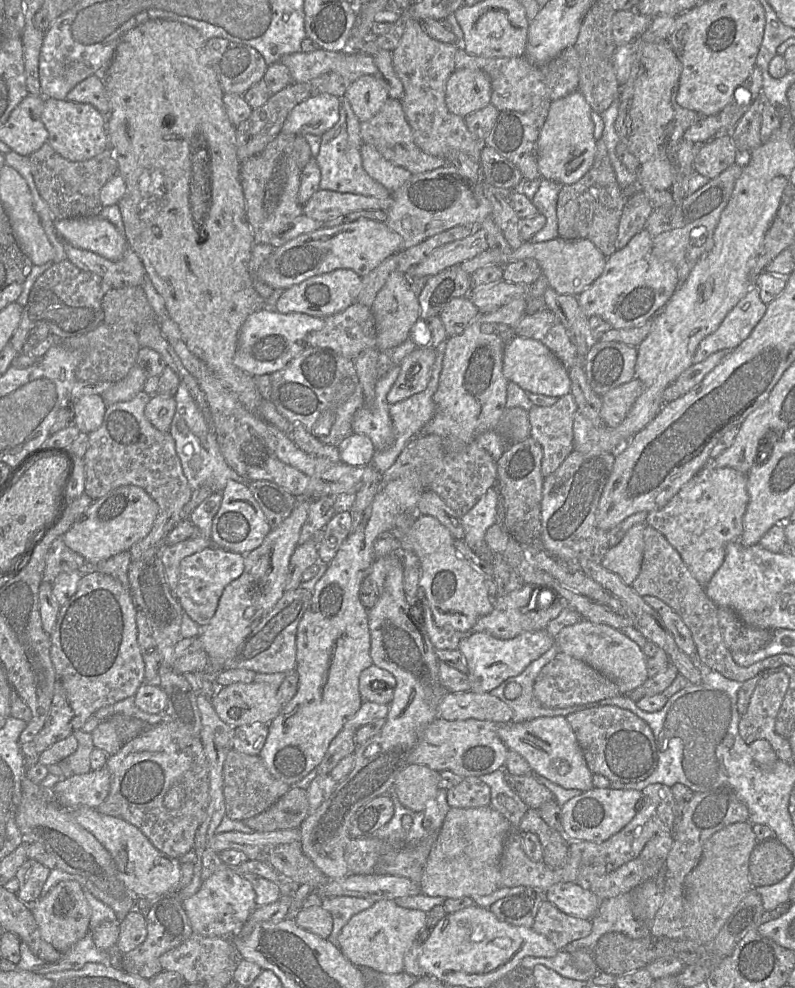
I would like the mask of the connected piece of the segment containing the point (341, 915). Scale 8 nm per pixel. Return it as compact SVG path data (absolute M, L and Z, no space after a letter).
M351 896L323 897L322 907L327 910L333 920L332 932L328 940L338 947L338 937L343 927L357 913L370 908L382 897L359 898Z

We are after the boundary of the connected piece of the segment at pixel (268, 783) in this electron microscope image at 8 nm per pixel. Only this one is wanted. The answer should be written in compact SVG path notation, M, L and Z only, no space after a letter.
M231 749L224 762L224 800L226 815L232 820L245 820L265 811L287 793L290 786L276 779L260 756L247 755Z

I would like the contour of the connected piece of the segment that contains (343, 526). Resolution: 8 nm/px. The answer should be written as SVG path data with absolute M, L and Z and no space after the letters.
M349 510L337 512L327 523L323 531L319 534L318 555L321 563L328 564L336 556L344 540L351 533L352 514Z

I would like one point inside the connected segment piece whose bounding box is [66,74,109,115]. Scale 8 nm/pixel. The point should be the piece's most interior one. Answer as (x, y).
(91, 90)

